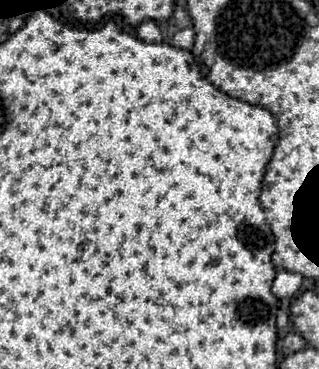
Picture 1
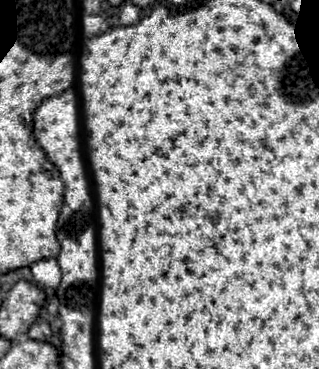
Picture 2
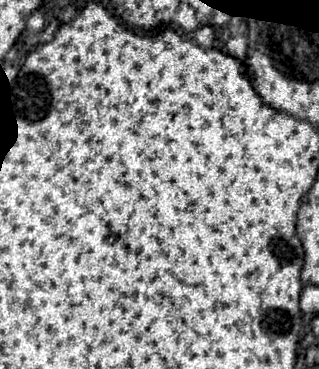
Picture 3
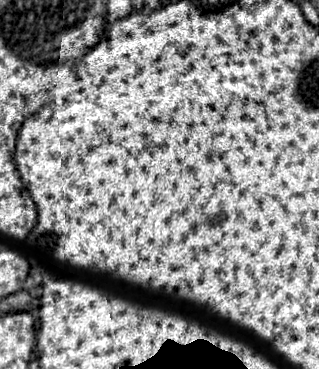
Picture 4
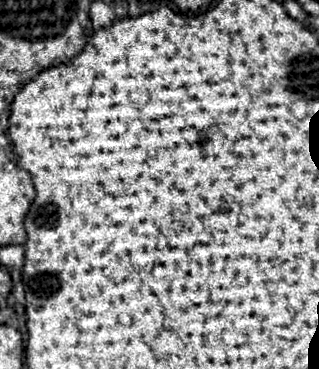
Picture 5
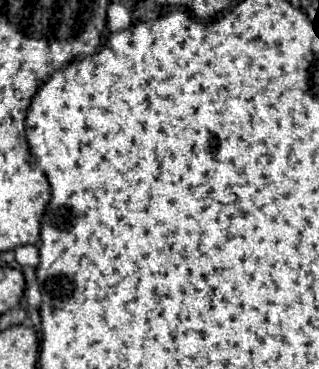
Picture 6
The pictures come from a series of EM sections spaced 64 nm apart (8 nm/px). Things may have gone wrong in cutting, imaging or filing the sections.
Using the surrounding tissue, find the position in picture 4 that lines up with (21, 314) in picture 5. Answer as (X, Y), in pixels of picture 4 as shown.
(37, 298)

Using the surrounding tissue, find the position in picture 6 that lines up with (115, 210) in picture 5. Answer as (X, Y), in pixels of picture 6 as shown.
(128, 213)

